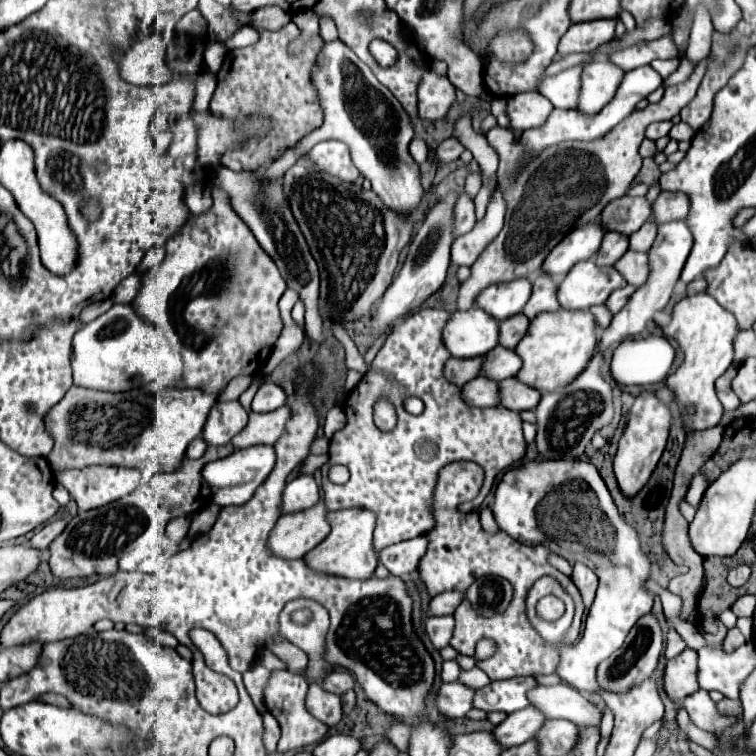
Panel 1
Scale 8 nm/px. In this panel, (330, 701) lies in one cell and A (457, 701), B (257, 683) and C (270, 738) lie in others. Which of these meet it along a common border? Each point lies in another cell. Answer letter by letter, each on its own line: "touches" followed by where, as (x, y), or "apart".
A: apart
B: apart
C: apart

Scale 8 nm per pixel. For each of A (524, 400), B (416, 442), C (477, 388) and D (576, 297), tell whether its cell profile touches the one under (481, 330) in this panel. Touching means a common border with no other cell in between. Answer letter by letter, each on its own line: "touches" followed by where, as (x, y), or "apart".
A: apart
B: touches (441, 337)
C: apart
D: apart

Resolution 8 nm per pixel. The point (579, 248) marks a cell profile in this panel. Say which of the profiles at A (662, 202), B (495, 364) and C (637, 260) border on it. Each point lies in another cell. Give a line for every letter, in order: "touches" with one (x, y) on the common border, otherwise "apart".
A: apart
B: apart
C: apart

